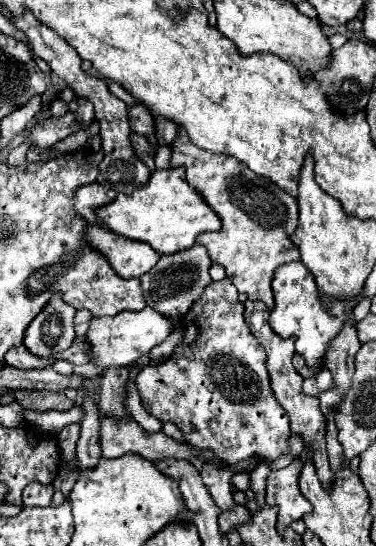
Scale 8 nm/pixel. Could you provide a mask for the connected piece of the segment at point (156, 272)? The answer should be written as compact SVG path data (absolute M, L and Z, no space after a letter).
M193 245L191 249L175 255L163 255L157 265L139 279L147 305L169 319L181 319L183 313L189 311L191 303L195 303L195 299L201 295L203 287L211 281L209 265L211 259L203 245Z

